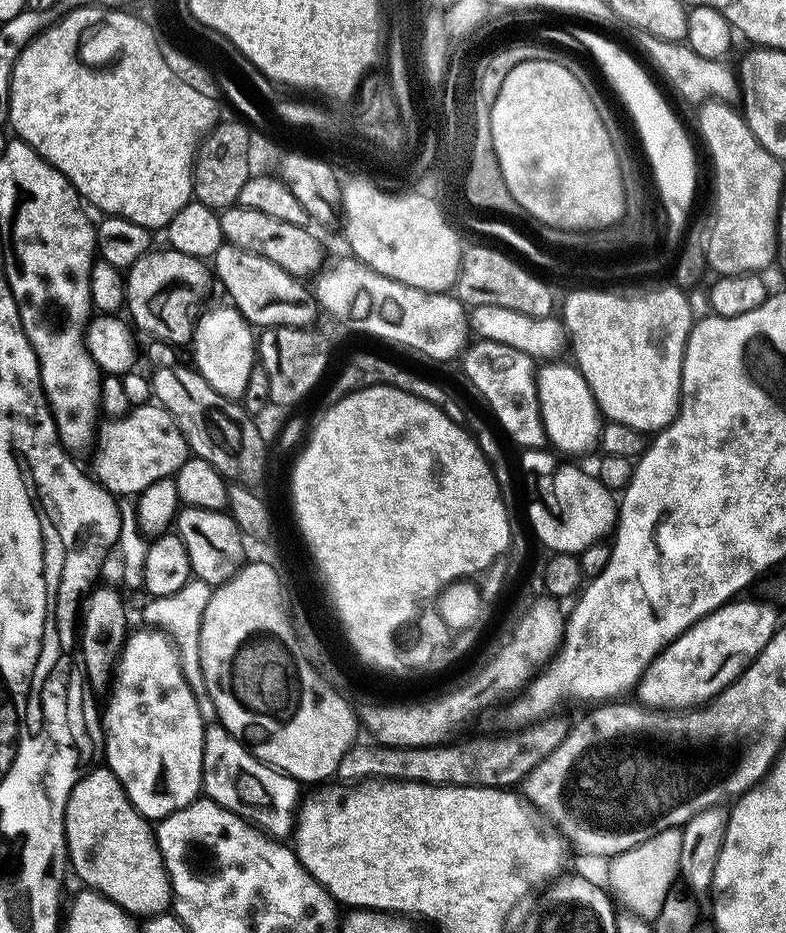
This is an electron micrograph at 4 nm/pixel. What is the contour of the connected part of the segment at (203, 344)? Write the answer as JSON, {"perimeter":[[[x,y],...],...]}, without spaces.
{"perimeter":[[[212,308],[195,321],[192,330],[190,349],[192,360],[197,372],[219,396],[225,398],[243,397],[246,382],[250,378],[254,365],[258,360],[258,344],[254,339],[253,329],[244,315],[237,308]]]}

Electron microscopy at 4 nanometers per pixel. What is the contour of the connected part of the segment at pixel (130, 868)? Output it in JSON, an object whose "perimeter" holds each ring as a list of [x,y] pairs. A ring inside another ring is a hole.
{"perimeter":[[[107,766],[93,767],[81,775],[64,811],[67,859],[81,885],[100,892],[125,910],[164,910],[173,903],[172,883],[156,844],[153,825],[132,805],[122,782]]]}

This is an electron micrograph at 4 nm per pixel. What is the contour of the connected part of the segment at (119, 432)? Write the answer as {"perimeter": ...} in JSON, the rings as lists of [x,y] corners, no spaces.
{"perimeter":[[[155,402],[137,404],[125,414],[104,421],[106,421],[105,424],[99,425],[94,436],[96,453],[92,456],[90,472],[101,488],[107,488],[113,494],[121,492],[122,495],[128,496],[131,492],[133,494],[142,493],[152,483],[158,482],[159,479],[175,477],[176,471],[190,458],[188,440],[182,434],[182,430],[178,430],[172,415]]]}

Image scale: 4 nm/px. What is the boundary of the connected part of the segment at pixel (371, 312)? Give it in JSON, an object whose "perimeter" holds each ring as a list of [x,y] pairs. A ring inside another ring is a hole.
{"perimeter":[[[355,258],[347,259],[315,273],[314,297],[323,311],[325,308],[334,319],[344,320],[352,332],[413,348],[432,360],[448,360],[463,353],[470,340],[469,317],[465,305],[453,295],[411,288],[378,274]]]}

